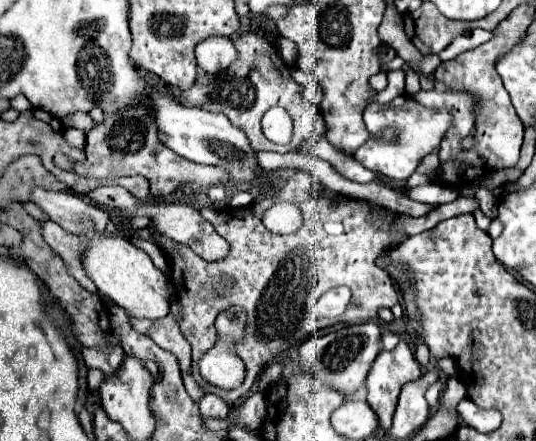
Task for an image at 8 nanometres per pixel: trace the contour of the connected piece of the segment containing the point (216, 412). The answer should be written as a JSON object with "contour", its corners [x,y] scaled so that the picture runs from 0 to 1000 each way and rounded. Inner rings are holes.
{"contour":[[[386,891],[371,909],[371,927],[375,927],[379,950],[420,950],[427,941],[427,918],[397,891]]]}

